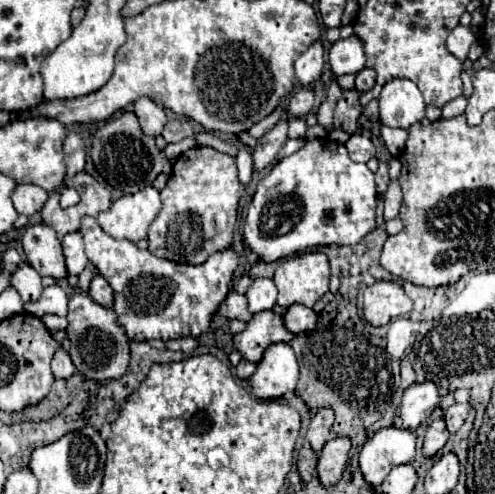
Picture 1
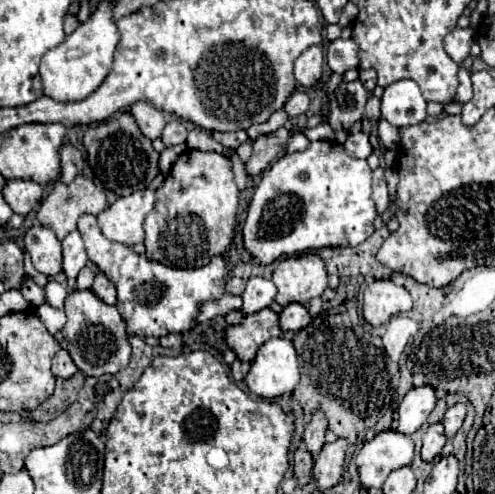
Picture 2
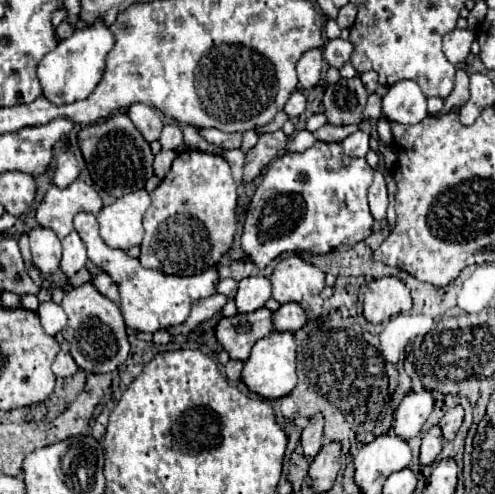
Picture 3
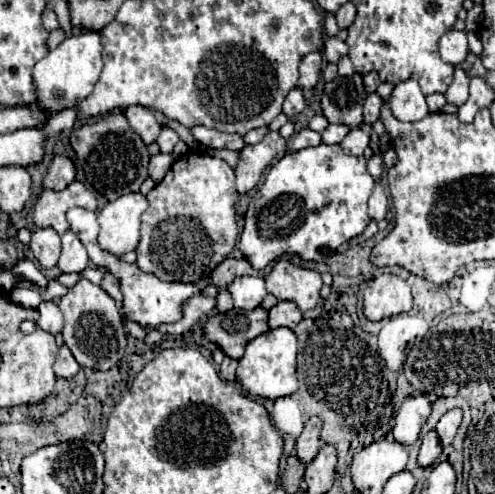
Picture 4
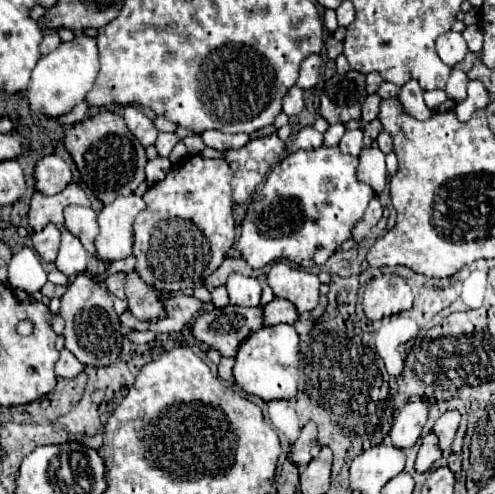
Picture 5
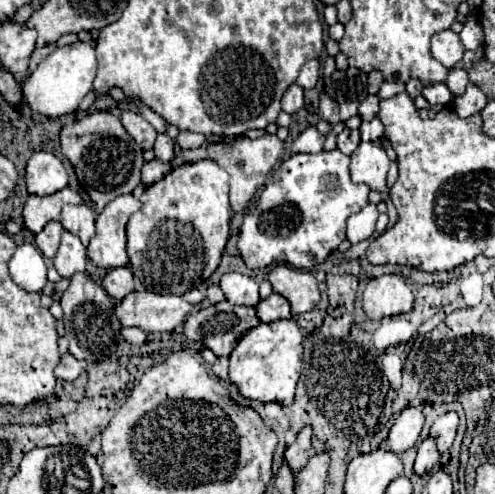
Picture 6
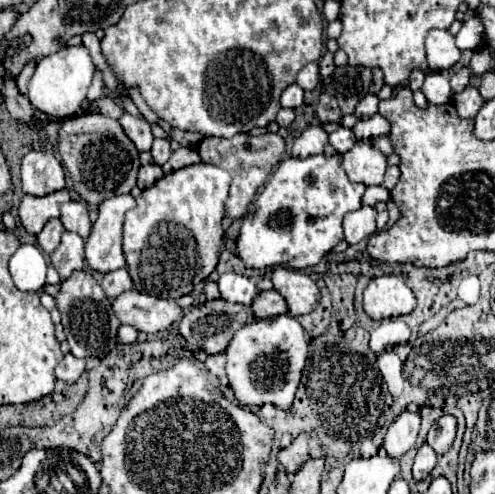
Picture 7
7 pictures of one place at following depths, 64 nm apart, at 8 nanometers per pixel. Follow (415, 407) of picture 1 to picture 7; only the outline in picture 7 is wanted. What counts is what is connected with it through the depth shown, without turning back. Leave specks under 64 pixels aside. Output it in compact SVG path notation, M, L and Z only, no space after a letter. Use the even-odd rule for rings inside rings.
M406 410L388 426L382 448L386 450L388 456L398 460L400 456L404 456L414 446L418 430L420 430L420 416Z

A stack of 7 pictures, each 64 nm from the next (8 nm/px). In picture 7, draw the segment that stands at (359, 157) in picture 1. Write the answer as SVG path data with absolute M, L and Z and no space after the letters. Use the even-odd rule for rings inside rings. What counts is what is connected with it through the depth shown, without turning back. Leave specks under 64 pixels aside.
M338 128L338 130L334 130L330 136L328 136L328 142L332 144L332 148L336 150L336 152L346 152L346 150L350 150L354 144L356 144L356 136L352 134L352 130L350 128Z

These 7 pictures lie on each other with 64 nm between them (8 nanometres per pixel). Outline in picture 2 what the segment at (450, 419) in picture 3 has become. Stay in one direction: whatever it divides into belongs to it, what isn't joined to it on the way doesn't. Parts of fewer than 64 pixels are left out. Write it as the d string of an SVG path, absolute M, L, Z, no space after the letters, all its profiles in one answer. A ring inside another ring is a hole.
M454 404L452 408L446 410L446 414L442 418L446 438L454 438L454 434L460 430L460 426L464 422L464 416L466 416L466 406L464 404Z

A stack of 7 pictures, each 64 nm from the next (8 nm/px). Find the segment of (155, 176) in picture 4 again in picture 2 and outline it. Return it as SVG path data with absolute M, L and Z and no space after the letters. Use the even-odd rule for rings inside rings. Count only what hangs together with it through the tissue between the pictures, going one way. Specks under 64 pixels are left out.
M180 144L180 146L172 146L172 148L166 148L162 154L160 154L160 172L162 174L168 174L174 160L186 150L186 144Z

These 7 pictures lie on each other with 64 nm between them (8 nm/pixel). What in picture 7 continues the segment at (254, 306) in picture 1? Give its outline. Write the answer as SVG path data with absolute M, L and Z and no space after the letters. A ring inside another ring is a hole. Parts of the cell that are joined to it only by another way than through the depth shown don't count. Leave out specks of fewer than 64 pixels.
M226 272L218 278L218 290L220 296L232 304L244 304L250 306L254 296L258 294L258 288L252 280L246 276L240 276L236 272Z

